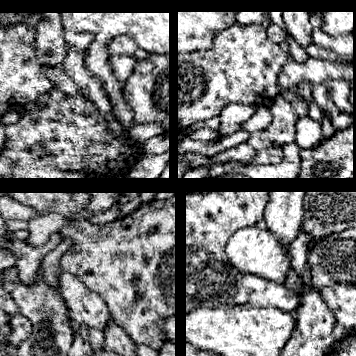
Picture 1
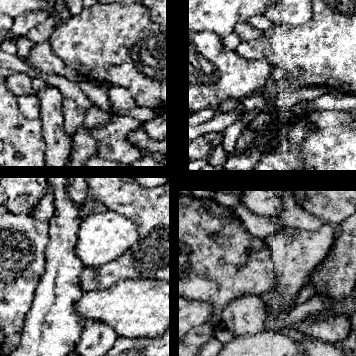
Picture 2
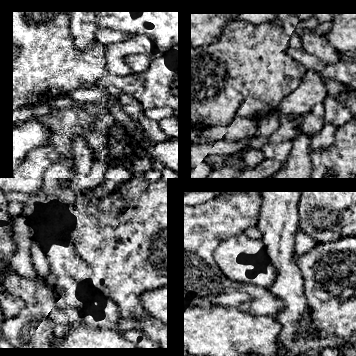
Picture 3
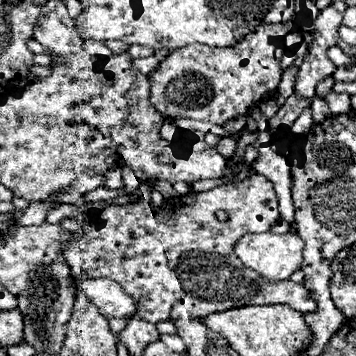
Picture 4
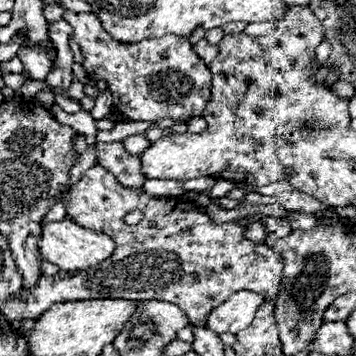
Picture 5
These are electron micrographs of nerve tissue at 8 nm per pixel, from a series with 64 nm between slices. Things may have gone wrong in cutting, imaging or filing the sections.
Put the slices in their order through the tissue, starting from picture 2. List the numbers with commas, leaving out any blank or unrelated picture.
2, 3, 1, 4, 5

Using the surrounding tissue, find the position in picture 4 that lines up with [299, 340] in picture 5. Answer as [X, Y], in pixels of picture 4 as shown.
[46, 331]

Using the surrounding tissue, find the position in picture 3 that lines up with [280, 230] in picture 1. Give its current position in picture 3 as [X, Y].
[276, 242]

